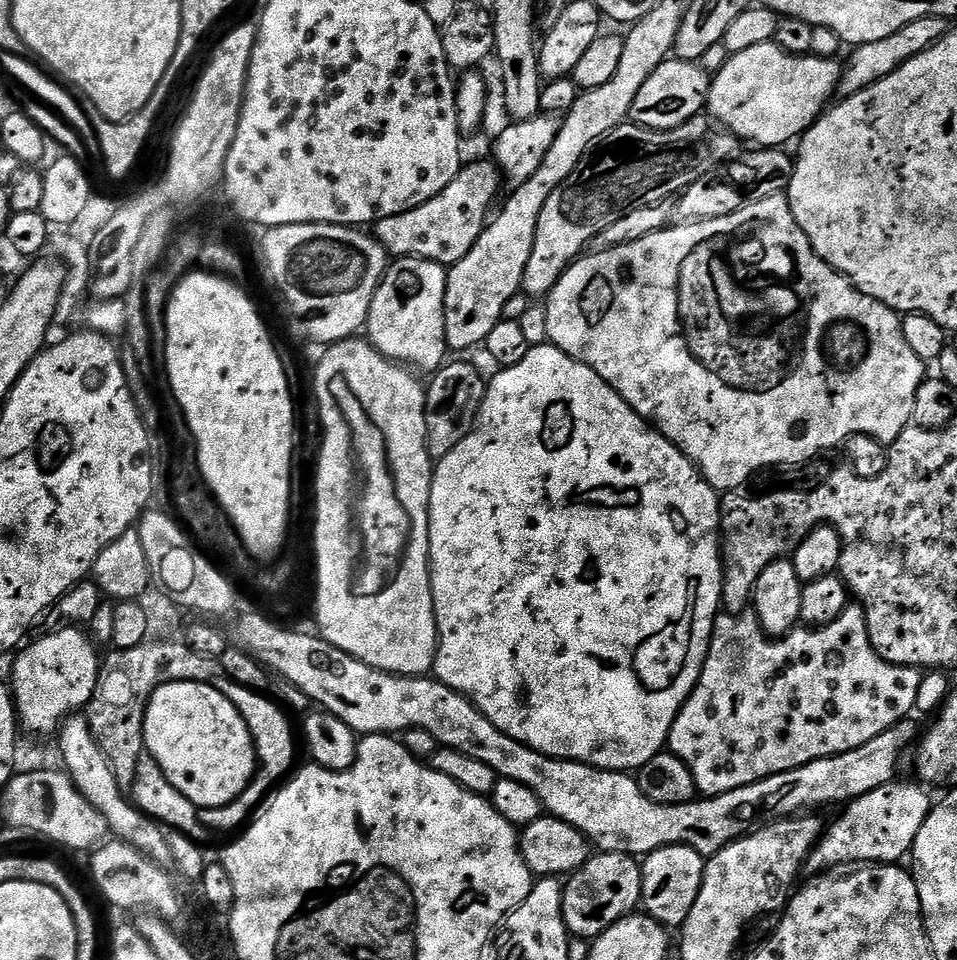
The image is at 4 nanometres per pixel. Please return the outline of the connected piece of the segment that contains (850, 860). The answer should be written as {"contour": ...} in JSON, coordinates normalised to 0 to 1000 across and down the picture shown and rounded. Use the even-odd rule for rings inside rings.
{"contour":[[[933,815],[917,819],[917,823],[909,823],[909,827],[901,827],[894,833],[887,833],[882,846],[870,858],[861,864],[860,871],[844,892],[843,907],[857,910],[860,904],[869,904],[873,900],[890,900],[886,902],[910,902],[912,900],[940,900],[952,889],[955,877],[959,873],[959,865],[963,865],[963,856],[974,847],[976,830],[964,816],[940,817]]]}

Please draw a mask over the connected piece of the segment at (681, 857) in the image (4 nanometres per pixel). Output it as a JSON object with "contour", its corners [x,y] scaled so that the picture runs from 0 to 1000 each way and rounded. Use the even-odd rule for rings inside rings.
{"contour":[[[696,881],[692,885],[683,885],[672,893],[671,907],[671,946],[681,957],[693,963],[695,968],[714,968],[717,956],[721,956],[721,948],[725,948],[725,940],[729,940],[729,927],[736,918],[738,896],[721,881]]]}

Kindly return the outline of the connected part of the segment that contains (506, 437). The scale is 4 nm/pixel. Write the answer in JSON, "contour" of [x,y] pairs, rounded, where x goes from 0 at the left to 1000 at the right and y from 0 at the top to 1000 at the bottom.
{"contour":[[[576,356],[553,361],[550,373],[541,377],[536,383],[522,383],[515,396],[509,397],[506,410],[502,419],[502,427],[497,431],[497,445],[470,473],[455,480],[449,506],[449,598],[451,599],[451,622],[454,623],[454,640],[456,641],[456,655],[460,668],[456,671],[455,707],[461,708],[475,721],[483,721],[493,734],[498,738],[520,760],[528,763],[551,779],[557,779],[568,788],[578,788],[581,792],[600,792],[603,796],[615,796],[619,800],[627,800],[631,804],[664,805],[679,790],[689,788],[695,782],[698,766],[706,751],[711,738],[719,729],[729,710],[731,700],[736,697],[736,686],[740,684],[740,674],[744,668],[744,653],[754,633],[752,620],[757,609],[757,584],[754,582],[754,555],[752,552],[752,523],[753,518],[747,508],[743,508],[730,488],[724,485],[706,466],[699,460],[692,451],[682,448],[677,439],[668,433],[617,381],[596,373],[587,365],[583,365]]]}

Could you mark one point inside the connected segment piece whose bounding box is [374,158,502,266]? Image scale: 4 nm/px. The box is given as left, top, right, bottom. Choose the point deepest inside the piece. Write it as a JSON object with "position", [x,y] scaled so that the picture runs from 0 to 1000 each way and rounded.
{"position":[464,240]}

